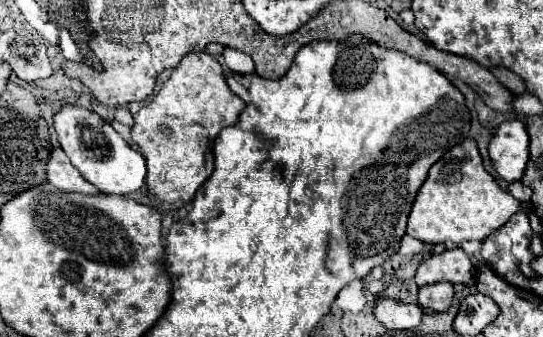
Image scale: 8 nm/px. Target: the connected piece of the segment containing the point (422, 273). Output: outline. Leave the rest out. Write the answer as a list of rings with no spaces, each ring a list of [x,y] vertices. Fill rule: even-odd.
[[[460,248],[444,250],[442,254],[430,256],[418,266],[416,284],[436,284],[436,282],[450,282],[450,284],[466,284],[472,286],[476,280],[476,268],[470,258]],[[474,272],[474,278],[472,278]]]

